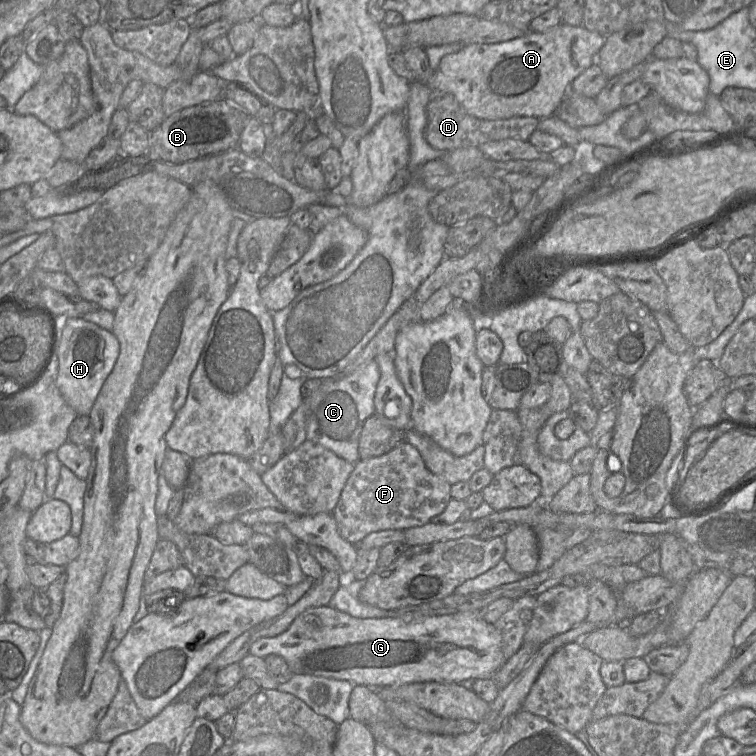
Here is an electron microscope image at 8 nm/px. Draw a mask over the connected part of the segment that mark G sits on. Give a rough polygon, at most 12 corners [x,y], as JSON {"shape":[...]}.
{"shape":[[308,608],[252,643],[293,674],[372,689],[493,678],[480,611]]}

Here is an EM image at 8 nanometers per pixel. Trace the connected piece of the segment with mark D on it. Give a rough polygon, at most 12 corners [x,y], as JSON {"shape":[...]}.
{"shape":[[432,91],[425,139],[442,151],[505,138],[528,140],[535,116],[468,114],[454,95]]}

